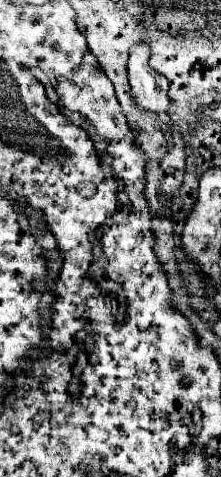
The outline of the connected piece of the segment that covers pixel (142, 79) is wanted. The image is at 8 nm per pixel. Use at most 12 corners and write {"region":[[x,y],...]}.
{"region":[[150,44],[130,48],[136,104],[168,110],[168,80],[150,68]]}

